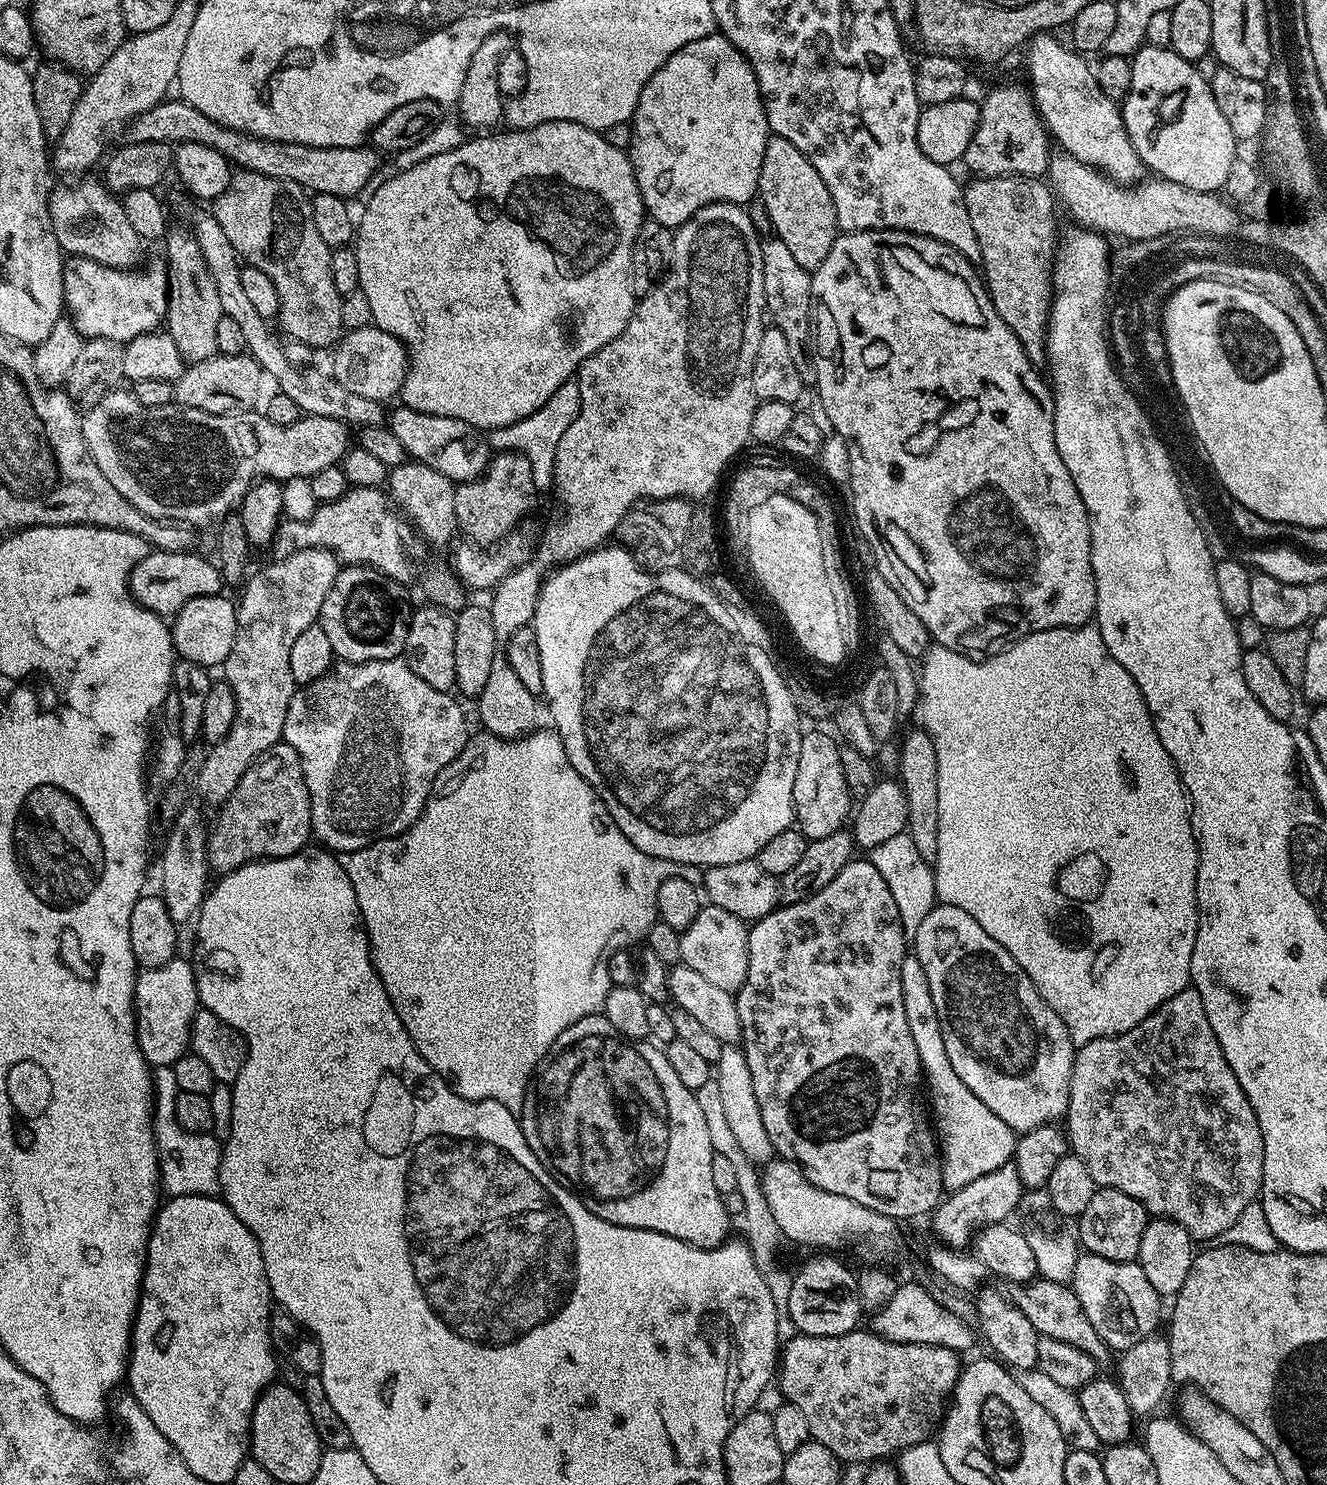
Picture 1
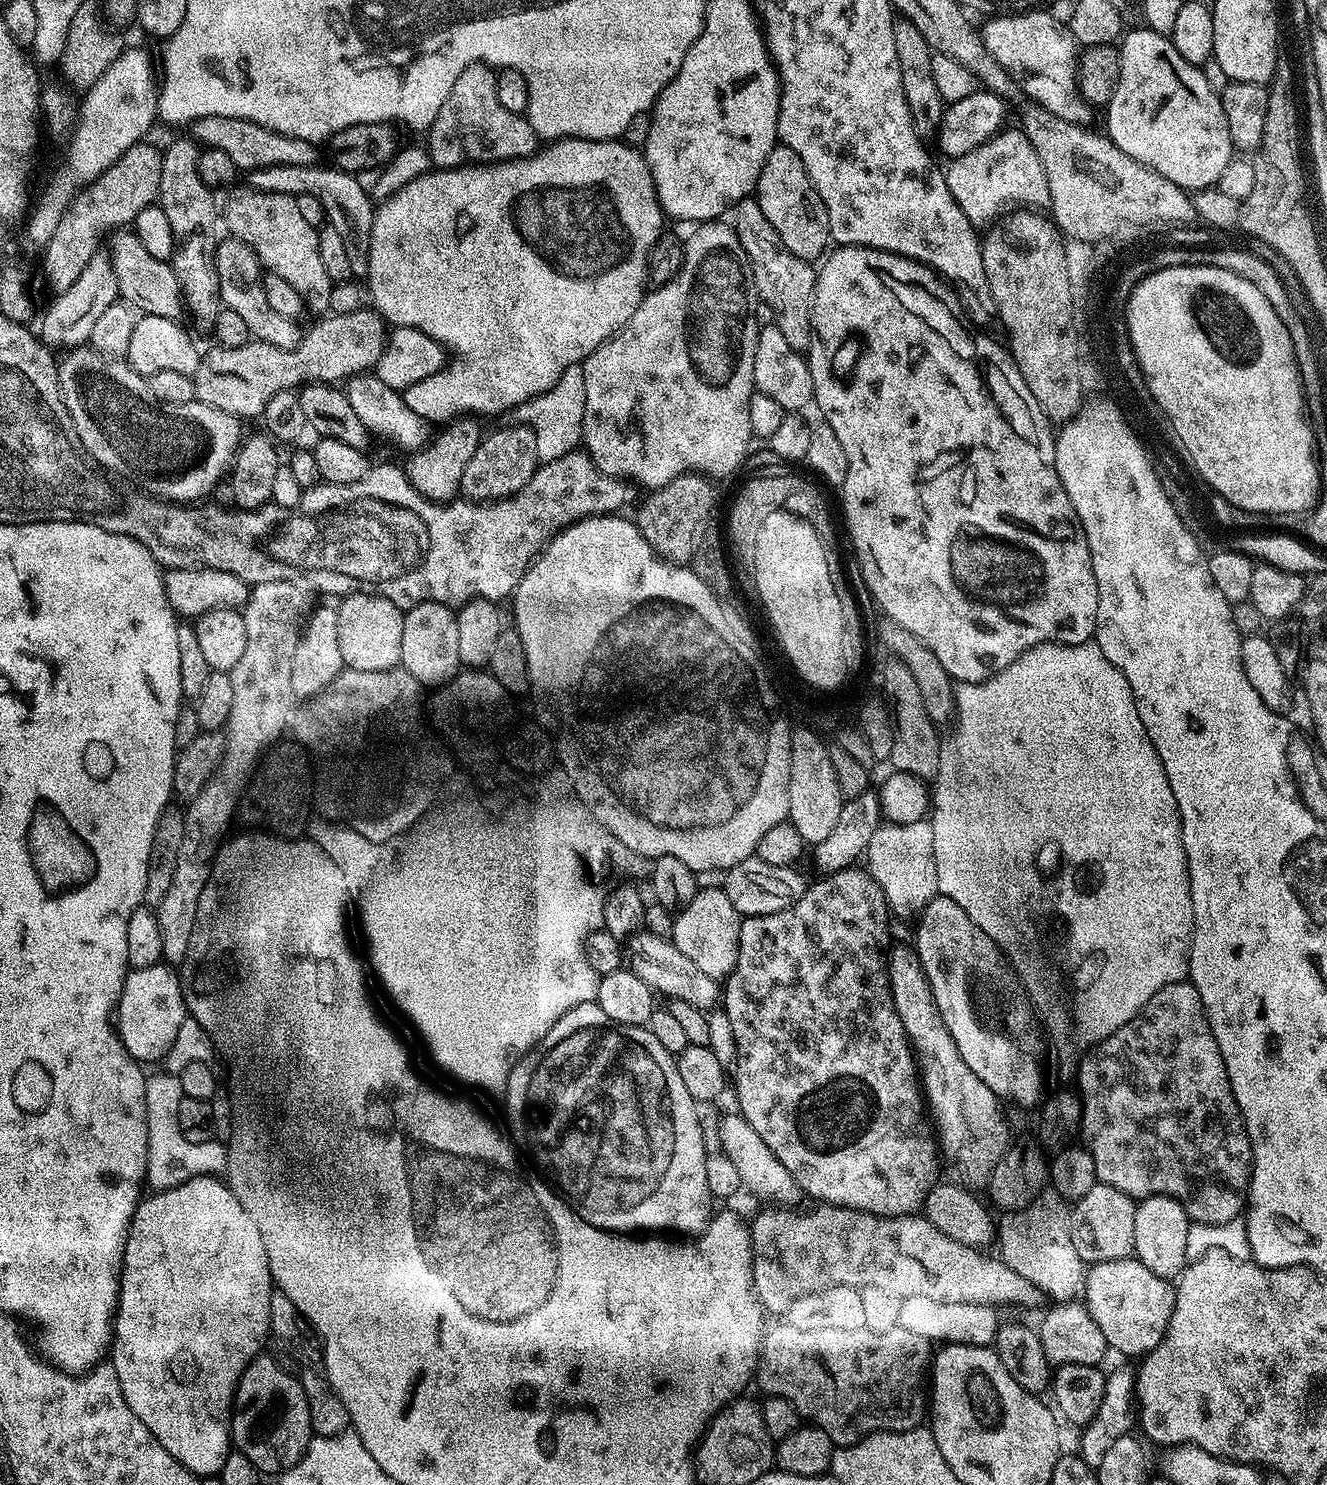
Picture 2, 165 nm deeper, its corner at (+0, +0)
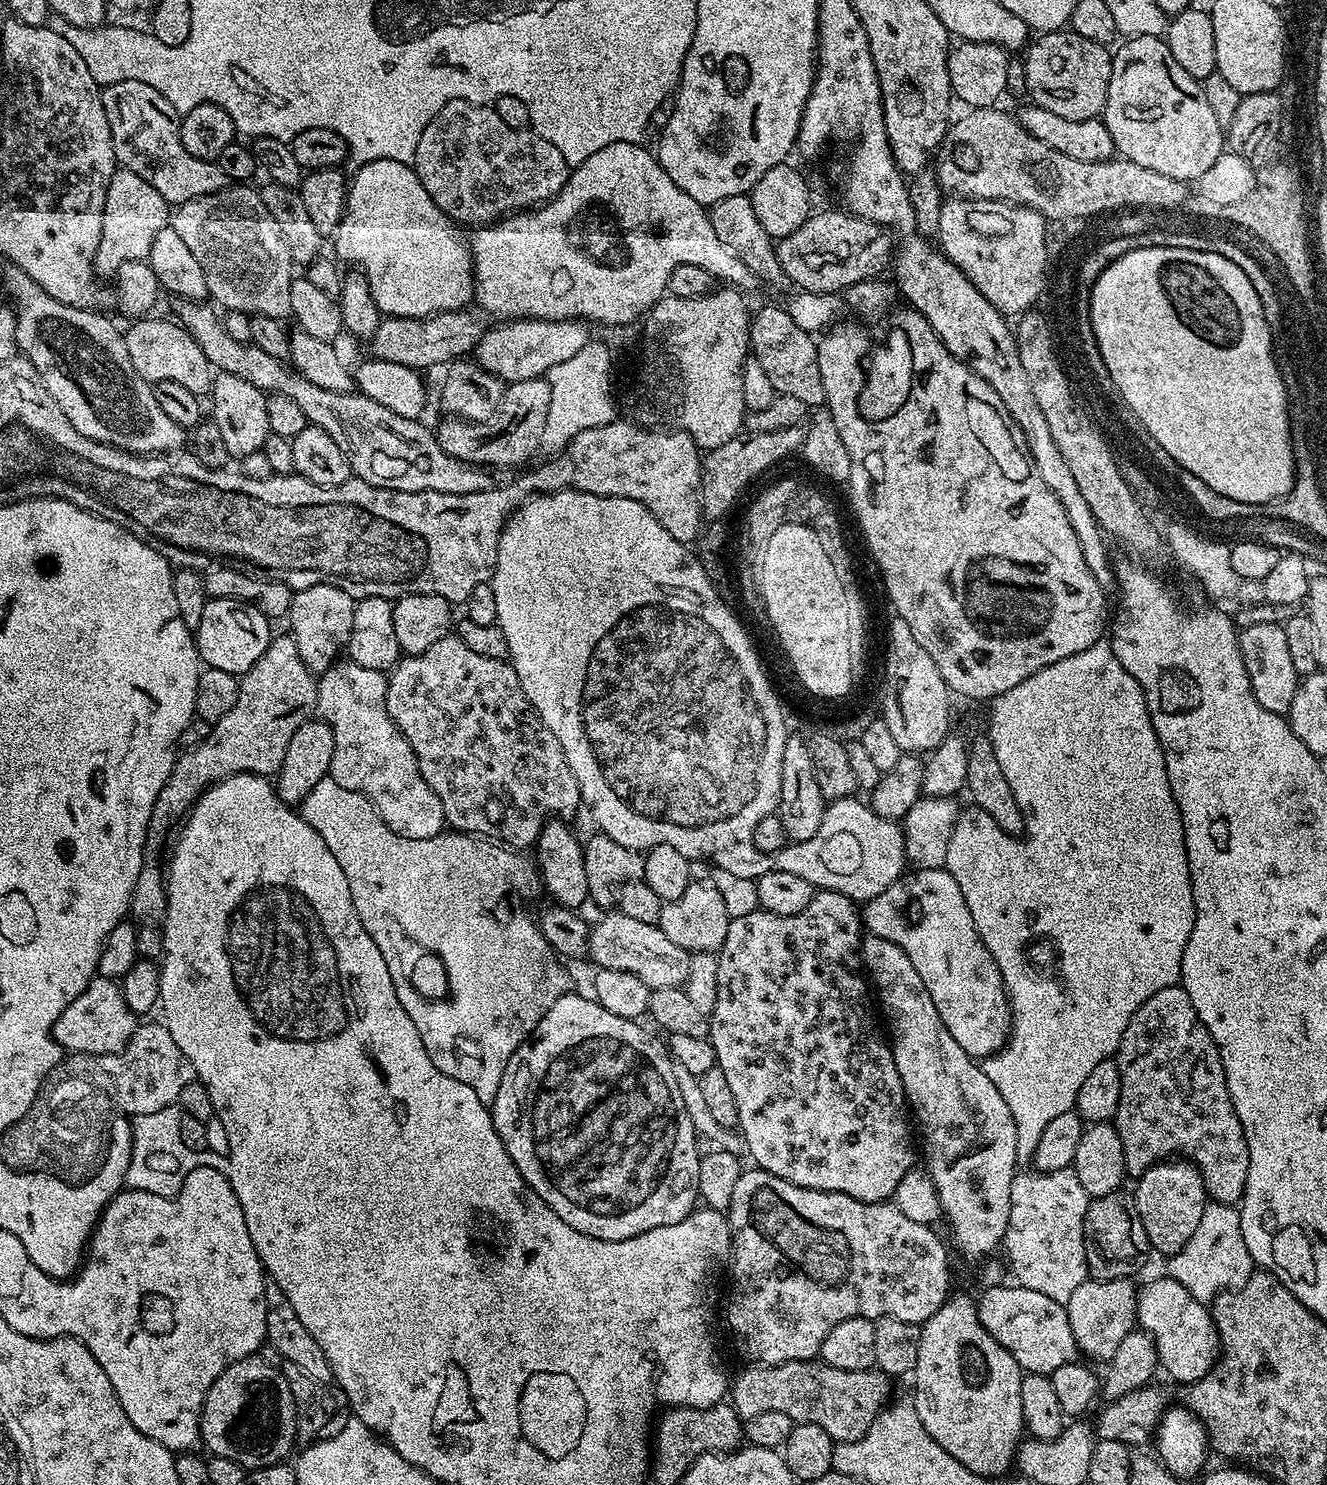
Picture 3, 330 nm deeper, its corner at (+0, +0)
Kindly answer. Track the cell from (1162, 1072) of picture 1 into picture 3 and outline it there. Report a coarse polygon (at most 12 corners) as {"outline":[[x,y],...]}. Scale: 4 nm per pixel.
{"outline":[[1184,987],[1130,1018],[1114,1059],[1125,1173],[1165,1158],[1215,1203],[1250,1150]]}

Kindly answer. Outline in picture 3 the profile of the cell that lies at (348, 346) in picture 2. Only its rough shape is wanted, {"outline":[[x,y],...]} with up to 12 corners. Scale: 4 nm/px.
{"outline":[[468,310],[389,316],[372,352],[404,370],[459,361],[486,331]]}

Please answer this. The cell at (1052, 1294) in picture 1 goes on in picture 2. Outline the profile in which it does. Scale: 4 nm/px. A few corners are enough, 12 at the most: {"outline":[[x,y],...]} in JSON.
{"outline":[[764,1206],[752,1290],[1036,1308],[1003,1259],[923,1215]]}

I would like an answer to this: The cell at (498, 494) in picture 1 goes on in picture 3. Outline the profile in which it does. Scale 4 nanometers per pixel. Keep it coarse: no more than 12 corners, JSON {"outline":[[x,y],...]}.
{"outline":[[547,379],[505,387],[475,422],[434,435],[467,464],[515,469],[541,451]]}

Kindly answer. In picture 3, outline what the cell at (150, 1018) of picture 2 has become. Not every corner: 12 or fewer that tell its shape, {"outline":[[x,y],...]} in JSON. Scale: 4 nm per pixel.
{"outline":[[97,975],[52,1023],[61,1049],[123,1051],[137,1025],[121,985]]}

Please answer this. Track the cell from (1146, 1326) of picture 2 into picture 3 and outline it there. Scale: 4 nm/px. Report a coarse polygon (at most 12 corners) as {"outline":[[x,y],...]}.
{"outline":[[1171,1278],[1136,1294],[1139,1327],[1181,1386],[1218,1359],[1212,1313]]}

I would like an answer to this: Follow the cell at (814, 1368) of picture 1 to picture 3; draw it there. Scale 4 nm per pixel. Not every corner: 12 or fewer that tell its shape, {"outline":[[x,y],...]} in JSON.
{"outline":[[760,1364],[730,1384],[741,1421],[765,1410],[833,1442],[866,1434],[889,1403],[879,1370]]}

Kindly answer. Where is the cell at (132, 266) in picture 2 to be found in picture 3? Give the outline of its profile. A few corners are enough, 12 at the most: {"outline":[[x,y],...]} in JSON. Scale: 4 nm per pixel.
{"outline":[[211,303],[175,319],[217,373],[294,398],[355,479],[474,494],[512,483],[446,454],[419,419],[353,391],[322,390],[226,334]]}

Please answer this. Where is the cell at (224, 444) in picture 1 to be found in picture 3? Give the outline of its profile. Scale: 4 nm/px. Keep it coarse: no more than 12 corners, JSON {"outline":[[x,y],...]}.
{"outline":[[17,264],[19,351],[85,441],[148,456],[186,429],[124,332]]}

